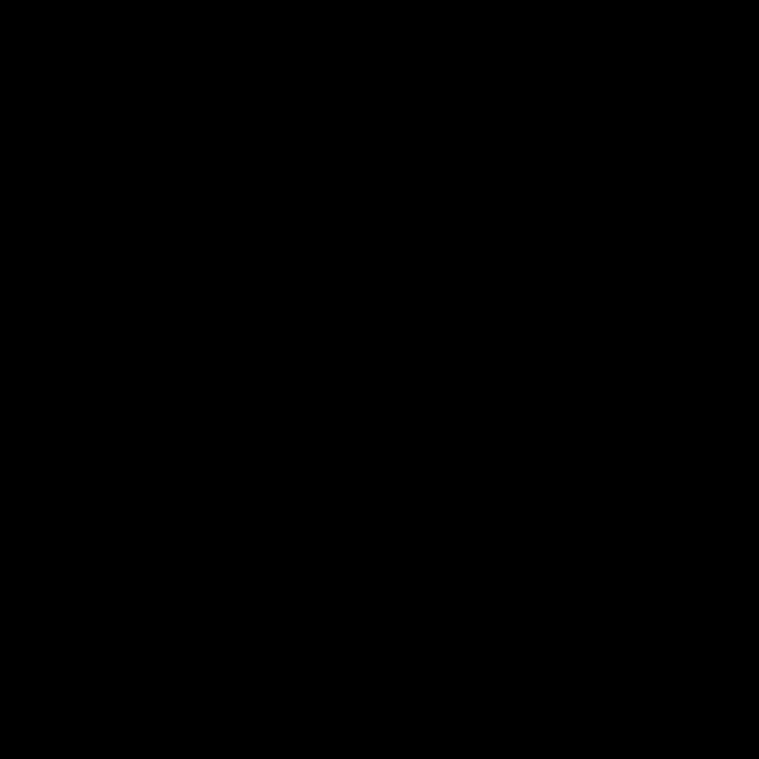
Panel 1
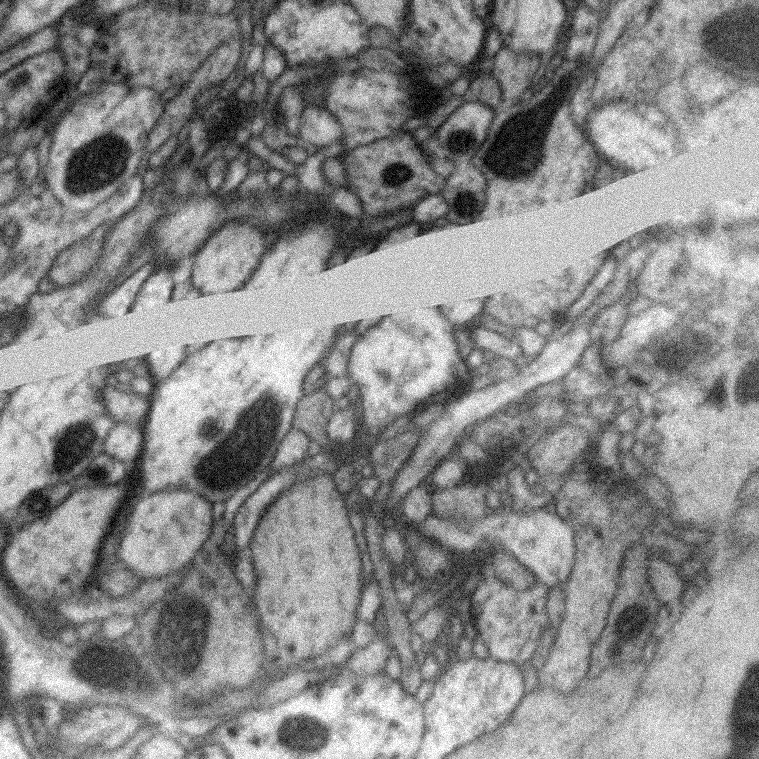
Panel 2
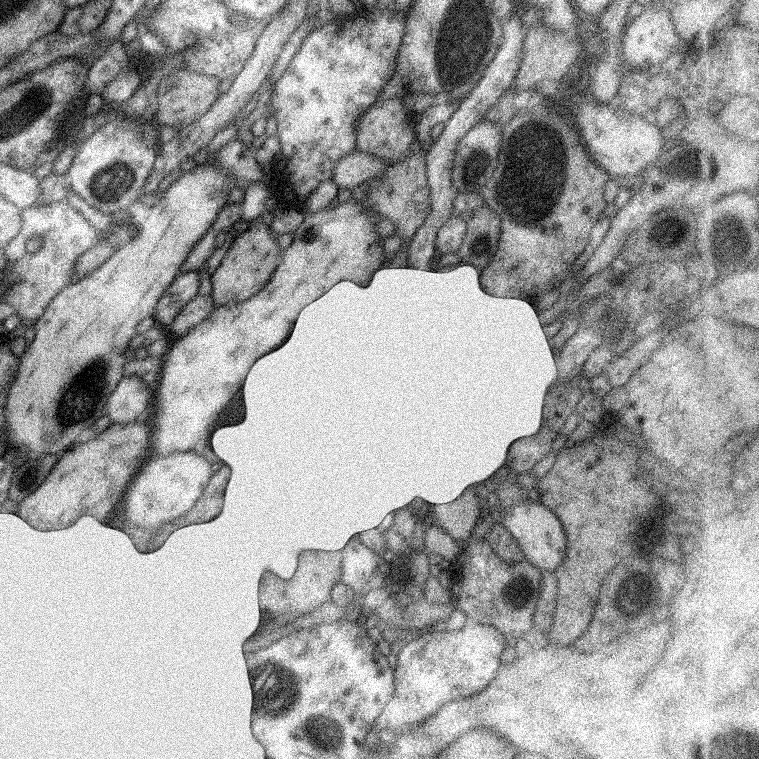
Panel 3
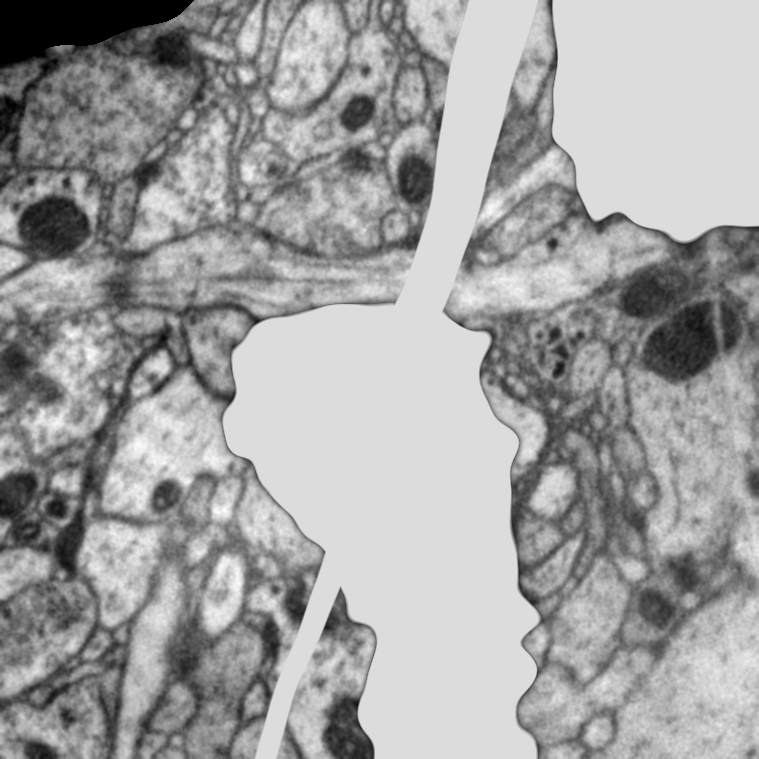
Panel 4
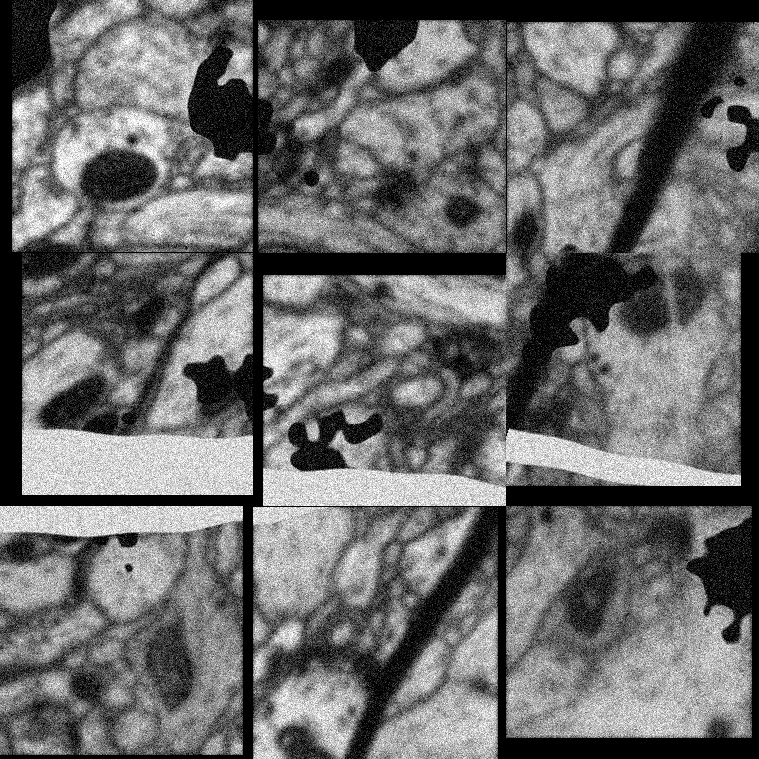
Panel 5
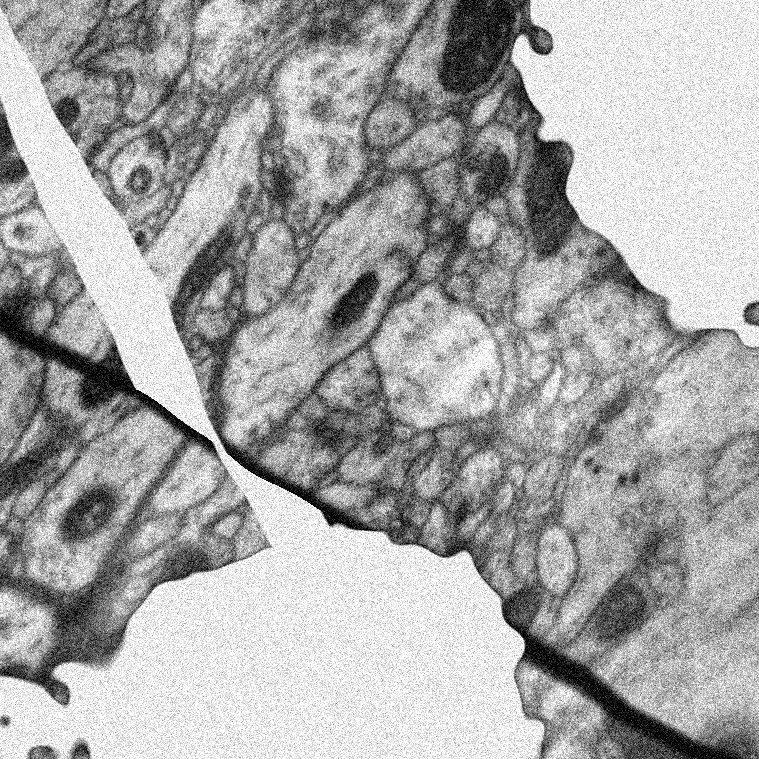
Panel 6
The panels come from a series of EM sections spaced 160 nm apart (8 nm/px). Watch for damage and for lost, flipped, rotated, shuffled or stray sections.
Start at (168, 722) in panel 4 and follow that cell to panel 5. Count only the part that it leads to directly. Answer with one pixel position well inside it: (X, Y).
(135, 729)

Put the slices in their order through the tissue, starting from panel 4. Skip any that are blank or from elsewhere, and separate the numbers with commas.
4, 5, 2, 3, 6

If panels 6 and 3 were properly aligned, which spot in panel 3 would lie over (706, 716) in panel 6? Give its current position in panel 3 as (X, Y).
(719, 723)

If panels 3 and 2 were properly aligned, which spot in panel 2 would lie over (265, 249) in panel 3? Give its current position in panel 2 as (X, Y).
(250, 215)

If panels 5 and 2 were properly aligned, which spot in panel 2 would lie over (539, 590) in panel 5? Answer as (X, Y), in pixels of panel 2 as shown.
(579, 637)

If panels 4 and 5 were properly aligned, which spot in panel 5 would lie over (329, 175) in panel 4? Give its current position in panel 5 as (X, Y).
(434, 184)

